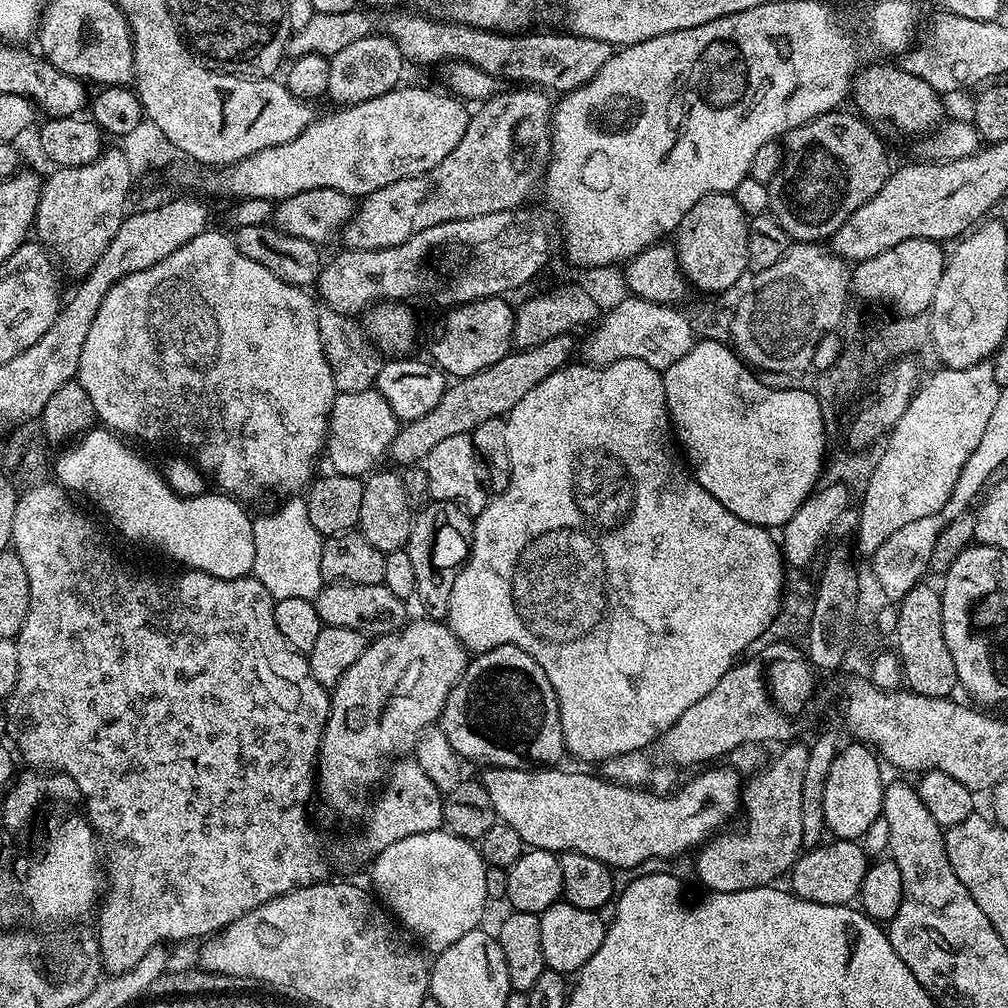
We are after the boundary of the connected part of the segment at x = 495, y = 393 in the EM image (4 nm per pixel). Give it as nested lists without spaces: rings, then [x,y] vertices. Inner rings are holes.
[[[571,335],[555,336],[533,348],[513,350],[502,358],[502,362],[494,362],[494,366],[486,366],[486,370],[478,370],[478,374],[453,379],[447,390],[442,394],[438,406],[434,406],[434,410],[422,414],[422,418],[417,420],[401,423],[394,442],[388,448],[390,460],[400,464],[396,466],[419,465],[430,454],[430,450],[434,450],[434,446],[438,446],[438,442],[443,442],[445,438],[454,438],[454,434],[462,434],[463,432],[471,434],[473,430],[482,426],[482,422],[488,421],[489,418],[495,416],[507,417],[508,412],[514,410],[514,406],[518,406],[518,402],[522,402],[523,396],[530,390],[534,390],[534,386],[538,386],[538,382],[542,382],[542,378],[554,374],[573,359],[572,339]]]

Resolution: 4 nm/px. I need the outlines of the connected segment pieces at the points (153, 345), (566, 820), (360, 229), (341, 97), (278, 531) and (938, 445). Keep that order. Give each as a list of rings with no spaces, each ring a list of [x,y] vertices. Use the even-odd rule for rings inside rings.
[[[206,230],[190,238],[186,246],[178,246],[178,250],[162,258],[162,262],[122,277],[108,291],[106,298],[102,298],[102,306],[98,306],[98,314],[94,314],[94,322],[90,322],[90,334],[86,334],[82,358],[78,358],[76,380],[86,390],[86,394],[90,394],[103,427],[117,434],[129,432],[140,440],[169,440],[185,448],[192,452],[188,453],[192,463],[211,479],[212,476],[216,479],[215,487],[221,493],[244,498],[244,495],[252,496],[263,488],[281,488],[288,492],[284,494],[296,494],[309,487],[314,476],[312,467],[325,451],[328,419],[337,394],[334,374],[330,370],[330,362],[326,362],[322,338],[318,334],[318,304],[304,293],[307,291],[303,287],[282,282],[282,278],[266,270],[266,266],[258,266],[258,262],[246,258],[246,254],[238,250],[231,235],[223,236],[220,232],[212,231]]]
[[[553,766],[551,768],[534,768],[534,769],[526,769],[526,768],[488,768],[487,771],[485,771],[485,776],[482,776],[482,781],[484,783],[484,786],[486,788],[486,791],[488,794],[490,794],[490,801],[493,803],[493,808],[496,811],[496,815],[498,817],[499,823],[501,824],[509,824],[510,826],[514,826],[515,832],[518,834],[518,838],[522,838],[524,840],[525,845],[527,845],[528,848],[541,848],[542,850],[546,850],[547,852],[554,852],[554,853],[562,853],[562,852],[577,852],[578,854],[586,854],[586,858],[598,858],[598,862],[602,862],[603,864],[607,864],[609,868],[613,870],[619,870],[619,869],[625,869],[625,868],[632,868],[638,866],[639,863],[646,862],[647,859],[650,859],[652,857],[656,857],[658,859],[664,859],[671,861],[673,858],[680,858],[685,855],[688,851],[687,848],[692,848],[692,850],[699,849],[702,844],[712,839],[713,836],[717,835],[725,827],[724,824],[727,822],[728,819],[731,818],[732,815],[735,817],[737,815],[738,809],[741,807],[742,804],[742,776],[740,780],[740,776],[738,773],[735,772],[732,768],[716,768],[720,766],[708,766],[705,767],[703,770],[697,771],[700,772],[697,774],[696,777],[693,778],[693,780],[688,780],[685,782],[684,785],[681,786],[680,789],[677,790],[677,792],[672,792],[669,794],[669,796],[659,796],[656,792],[644,792],[648,790],[641,790],[640,788],[630,788],[627,784],[613,784],[611,780],[605,780],[601,778],[599,775],[593,774],[591,776],[588,772],[563,772],[563,767],[560,766]]]
[[[516,86],[513,92],[497,91],[468,117],[462,142],[430,170],[402,178],[359,201],[352,219],[342,229],[343,247],[378,250],[398,246],[429,226],[469,220],[482,214],[511,212],[529,203],[532,191],[541,187],[552,155],[553,101],[532,86]]]
[[[379,34],[367,36],[365,40],[359,40],[338,50],[338,54],[330,58],[327,99],[332,99],[336,106],[347,106],[378,98],[392,91],[403,81],[400,79],[404,76],[404,68],[406,69],[404,55],[393,40]]]
[[[296,494],[281,506],[277,512],[272,512],[269,516],[256,516],[252,522],[254,530],[254,566],[251,575],[255,576],[266,590],[270,590],[272,599],[277,601],[282,598],[306,598],[315,601],[320,589],[324,587],[326,581],[322,578],[322,546],[324,537],[318,530],[314,530],[314,525],[310,522],[310,510],[306,510],[306,499],[303,495]]]
[[[991,363],[975,364],[966,370],[943,366],[937,369],[929,380],[927,377],[916,389],[910,406],[906,406],[906,414],[902,414],[892,431],[887,433],[882,444],[884,453],[875,457],[872,477],[862,493],[864,505],[860,508],[860,521],[856,524],[856,544],[865,552],[865,557],[871,558],[882,546],[883,540],[901,530],[902,526],[918,522],[926,515],[938,514],[944,509],[952,496],[954,482],[958,482],[958,474],[962,474],[970,454],[974,454],[986,430],[986,422],[990,422],[990,417],[994,415],[994,405],[998,403],[1002,384]]]

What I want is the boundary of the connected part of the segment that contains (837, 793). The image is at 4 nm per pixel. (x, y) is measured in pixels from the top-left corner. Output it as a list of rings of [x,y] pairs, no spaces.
[[[851,742],[839,749],[826,774],[826,794],[822,794],[825,829],[837,840],[859,841],[872,827],[877,827],[884,811],[886,777],[880,769],[882,760],[869,745]]]

